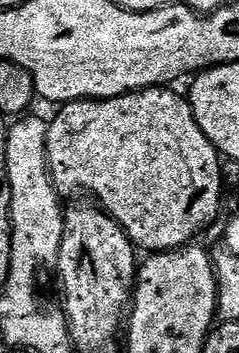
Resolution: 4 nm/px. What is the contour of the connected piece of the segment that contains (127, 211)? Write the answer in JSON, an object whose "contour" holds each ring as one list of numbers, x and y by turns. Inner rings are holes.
{"contour":[[164,87,143,88,139,92,130,92,128,96,116,96,106,100,73,100,69,104,60,105,56,109,57,117,48,121,47,130,47,162,49,163,49,177,53,180,53,186,57,189,58,197,65,198,72,192,90,192,92,199,110,216,116,224,120,224,129,235,134,245,146,244,150,253,168,252,175,248,184,248,193,240,217,215,221,212,221,164,222,157,217,148,203,134,203,130,197,124,193,113,193,107,189,105,184,95,176,96]]}

